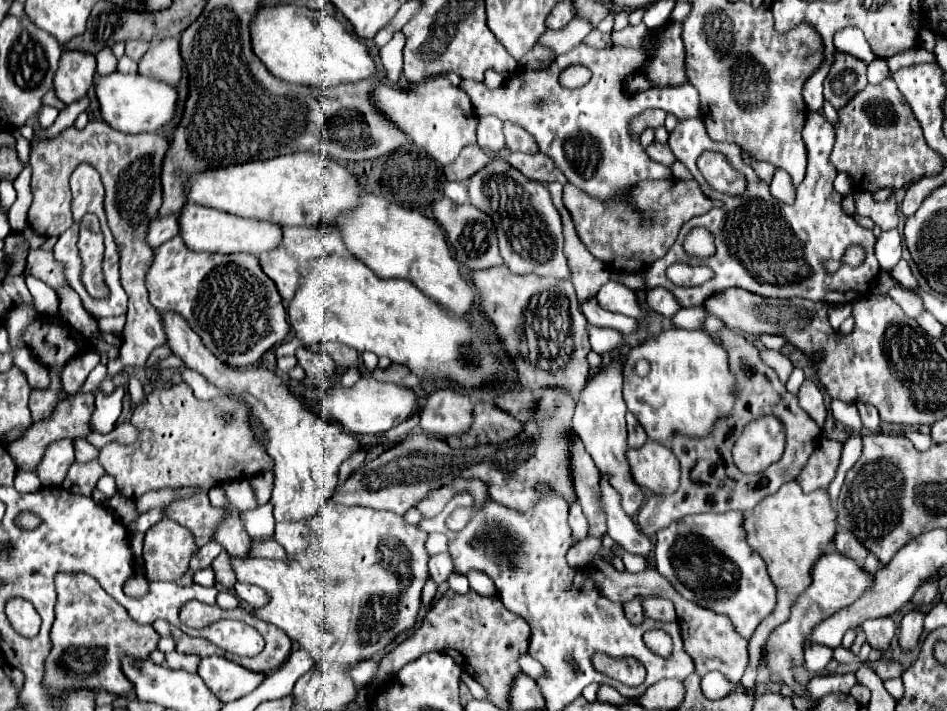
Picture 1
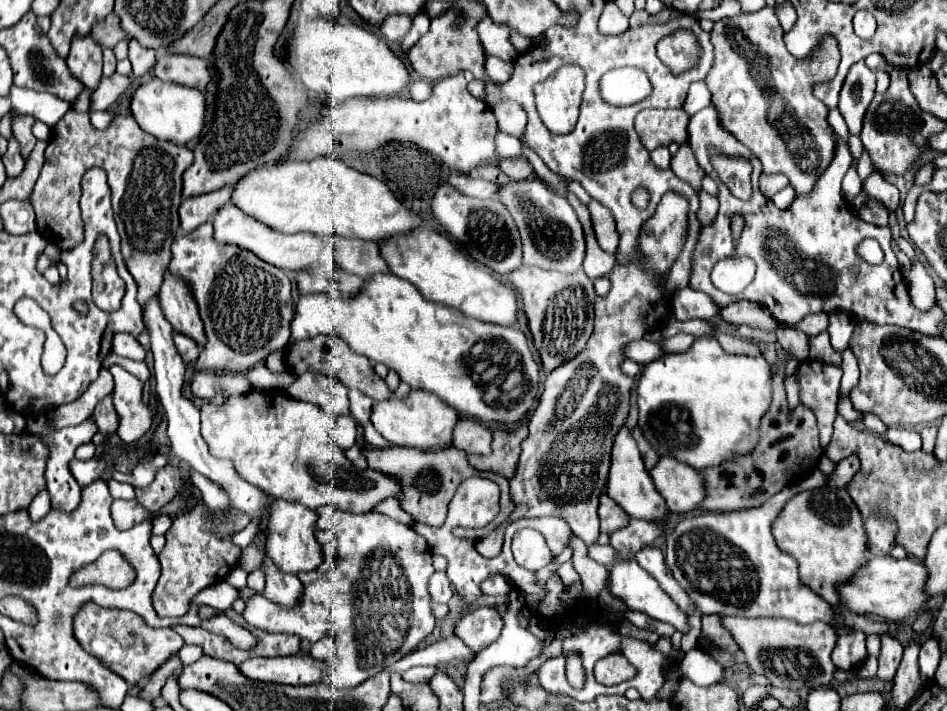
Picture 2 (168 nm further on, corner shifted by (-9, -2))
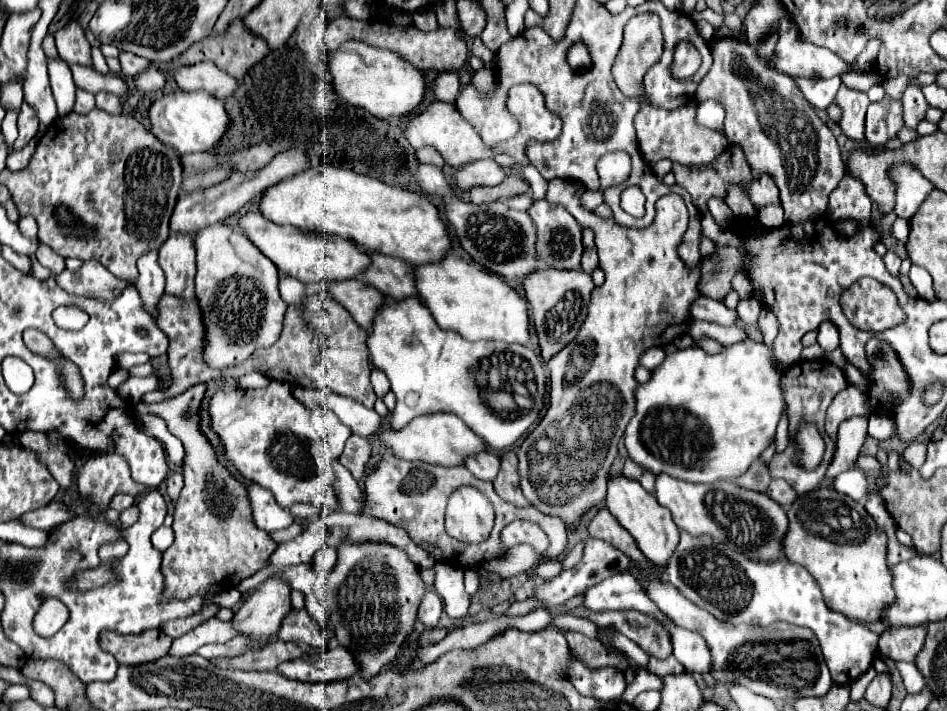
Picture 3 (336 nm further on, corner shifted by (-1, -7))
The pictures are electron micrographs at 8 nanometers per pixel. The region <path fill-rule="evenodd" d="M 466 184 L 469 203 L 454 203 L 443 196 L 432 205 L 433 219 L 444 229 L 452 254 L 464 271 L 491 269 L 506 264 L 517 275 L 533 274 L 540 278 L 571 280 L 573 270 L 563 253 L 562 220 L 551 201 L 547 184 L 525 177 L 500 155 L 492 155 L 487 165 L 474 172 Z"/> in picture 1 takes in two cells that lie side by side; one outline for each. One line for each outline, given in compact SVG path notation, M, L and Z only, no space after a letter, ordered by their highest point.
M492 155L487 165L481 167L478 172L474 172L474 175L467 179L466 184L469 204L472 204L475 209L481 209L482 213L486 213L494 222L500 255L512 273L571 280L573 270L563 253L562 220L551 201L547 184L538 183L538 181L532 181L525 177L500 155Z
M448 197L438 198L433 205L433 219L444 229L452 254L464 271L491 269L504 264L499 252L499 241L495 231L494 222L482 213L481 209L475 209L472 204L454 203Z

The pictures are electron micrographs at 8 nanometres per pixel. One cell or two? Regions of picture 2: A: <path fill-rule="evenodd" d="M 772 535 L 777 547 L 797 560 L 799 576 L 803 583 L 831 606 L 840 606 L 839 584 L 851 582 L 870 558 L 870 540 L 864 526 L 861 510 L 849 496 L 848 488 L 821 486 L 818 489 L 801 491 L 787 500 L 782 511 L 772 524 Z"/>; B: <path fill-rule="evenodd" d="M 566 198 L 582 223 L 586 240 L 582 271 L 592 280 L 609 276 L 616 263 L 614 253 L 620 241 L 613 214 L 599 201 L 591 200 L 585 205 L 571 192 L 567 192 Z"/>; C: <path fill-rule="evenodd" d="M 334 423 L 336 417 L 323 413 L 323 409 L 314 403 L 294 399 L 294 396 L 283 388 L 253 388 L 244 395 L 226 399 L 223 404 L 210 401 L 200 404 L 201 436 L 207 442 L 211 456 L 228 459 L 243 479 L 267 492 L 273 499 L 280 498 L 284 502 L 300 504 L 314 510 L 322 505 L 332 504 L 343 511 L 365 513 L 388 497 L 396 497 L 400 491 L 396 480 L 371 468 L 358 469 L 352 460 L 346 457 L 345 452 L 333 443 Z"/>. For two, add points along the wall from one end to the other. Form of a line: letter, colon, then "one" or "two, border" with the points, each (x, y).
A: one
B: two, border (587, 205), (597, 243), (604, 250), (613, 254)
C: one

